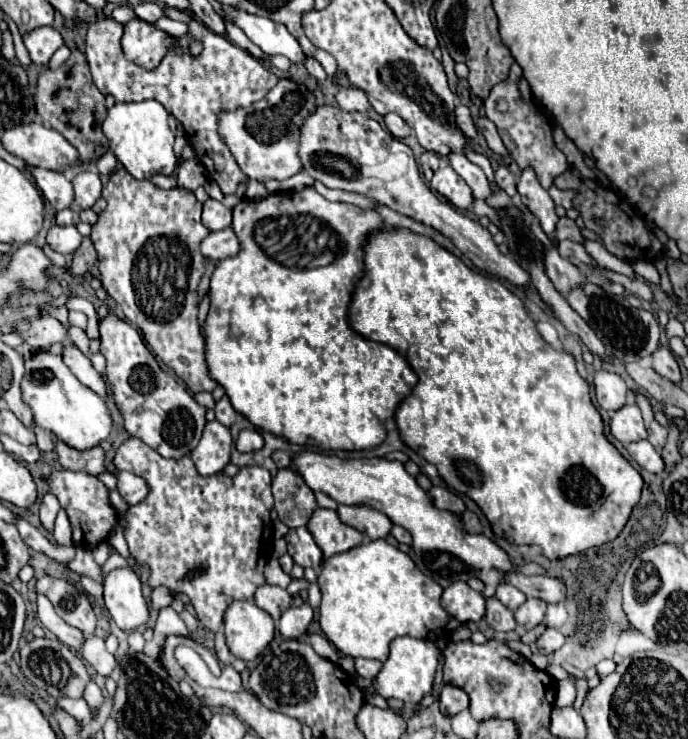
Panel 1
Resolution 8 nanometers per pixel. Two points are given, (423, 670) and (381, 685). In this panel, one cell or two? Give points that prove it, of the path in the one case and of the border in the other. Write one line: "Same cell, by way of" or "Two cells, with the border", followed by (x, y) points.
Same cell, by way of (422, 666)

